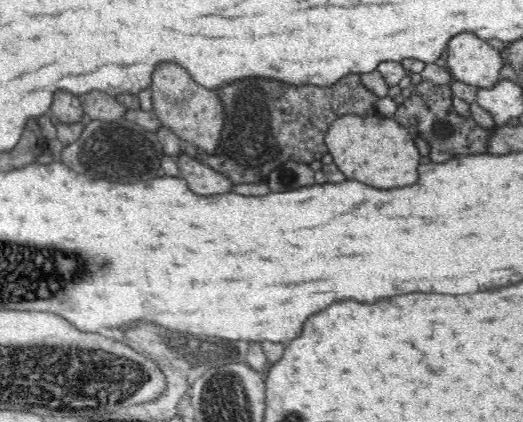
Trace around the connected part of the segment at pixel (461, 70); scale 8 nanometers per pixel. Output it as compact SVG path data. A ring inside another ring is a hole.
M459 33L447 43L449 71L473 87L495 87L507 61L477 35Z

